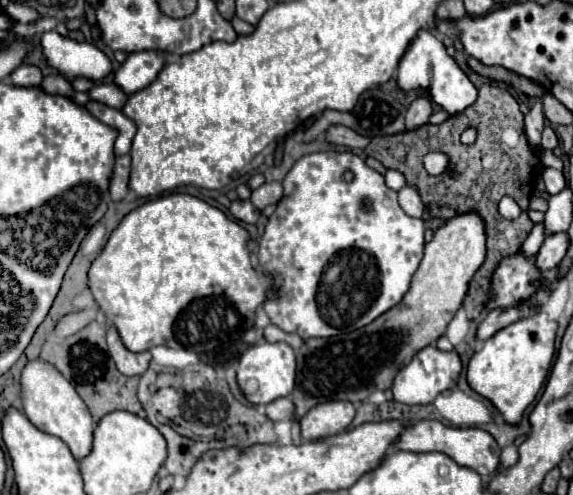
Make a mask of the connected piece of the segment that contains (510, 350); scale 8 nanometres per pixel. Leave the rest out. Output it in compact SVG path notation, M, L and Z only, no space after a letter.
M537 312L499 330L493 338L483 342L483 348L469 360L469 386L479 396L487 398L511 426L517 426L521 422L525 410L533 404L543 382L547 380L555 354L555 332L557 322L549 320L545 312Z

